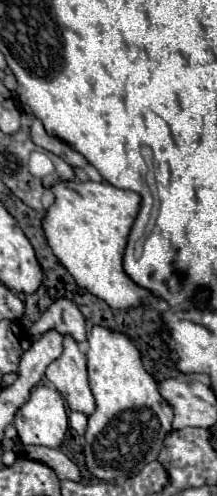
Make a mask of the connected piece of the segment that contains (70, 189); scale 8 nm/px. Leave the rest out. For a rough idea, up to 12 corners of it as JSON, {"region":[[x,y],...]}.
{"region":[[53,185],[43,229],[77,285],[115,309],[153,293],[123,269],[141,195]]}

